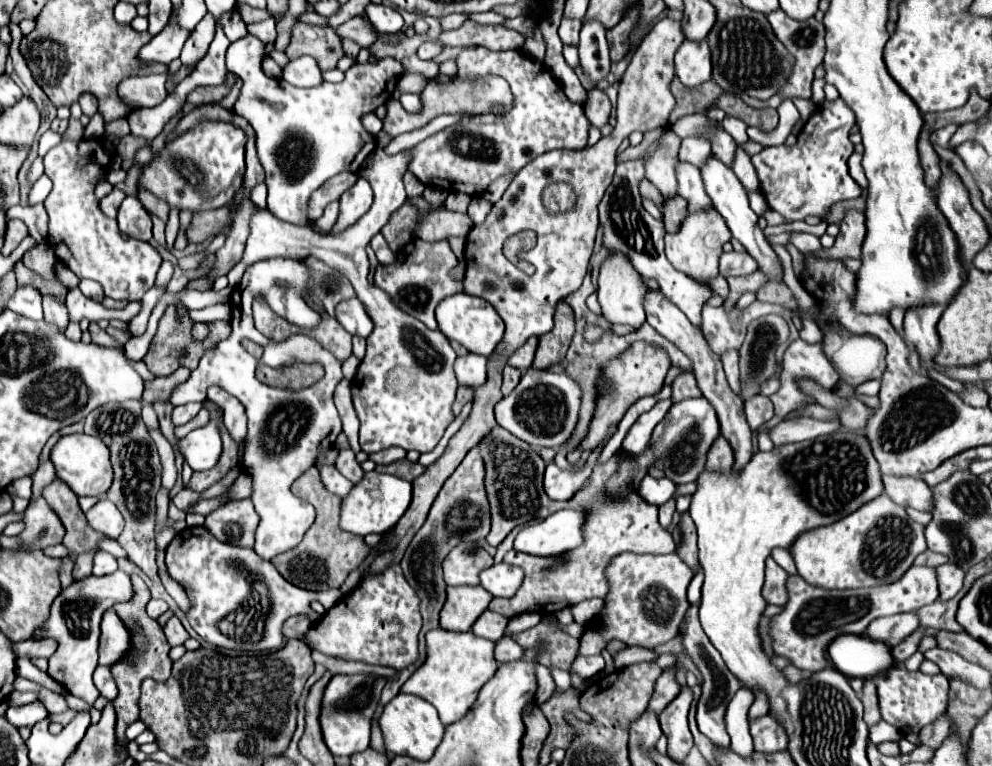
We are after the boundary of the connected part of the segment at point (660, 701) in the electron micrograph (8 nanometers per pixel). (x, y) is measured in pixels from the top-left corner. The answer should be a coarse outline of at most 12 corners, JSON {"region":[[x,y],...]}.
{"region":[[663,671],[657,679],[649,711],[661,715],[679,695],[673,671]]}

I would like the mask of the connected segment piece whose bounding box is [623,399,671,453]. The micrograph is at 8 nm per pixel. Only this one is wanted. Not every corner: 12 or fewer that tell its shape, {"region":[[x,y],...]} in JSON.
{"region":[[671,399],[657,403],[633,423],[623,449],[649,449],[655,425],[665,417]]}

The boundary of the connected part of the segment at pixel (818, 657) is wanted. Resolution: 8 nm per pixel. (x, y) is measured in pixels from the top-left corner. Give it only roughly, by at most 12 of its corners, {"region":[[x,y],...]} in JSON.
{"region":[[933,567],[901,581],[827,591],[789,577],[771,621],[795,667],[829,667],[827,645],[883,615],[937,601]]}

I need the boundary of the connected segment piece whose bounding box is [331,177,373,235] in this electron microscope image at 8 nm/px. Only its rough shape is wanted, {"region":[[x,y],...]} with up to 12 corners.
{"region":[[365,177],[339,199],[331,235],[357,223],[373,203]]}

